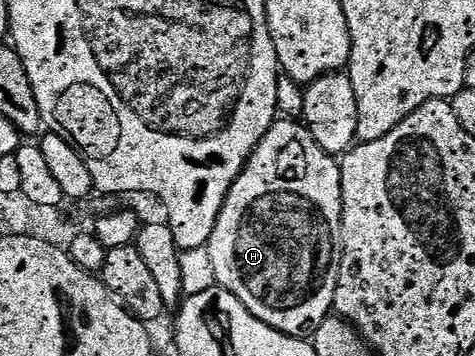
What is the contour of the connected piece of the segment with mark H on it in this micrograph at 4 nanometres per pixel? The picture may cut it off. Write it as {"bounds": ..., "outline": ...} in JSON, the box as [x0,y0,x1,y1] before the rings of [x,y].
{"bounds":[207,118,342,336],"outline":[[[281,118],[272,124],[272,128],[265,133],[262,141],[252,150],[247,167],[234,181],[232,188],[229,189],[224,208],[221,209],[218,221],[212,230],[207,249],[216,274],[216,282],[230,293],[234,293],[234,297],[238,297],[238,301],[242,301],[242,305],[246,305],[246,309],[250,309],[250,313],[254,317],[258,317],[275,331],[281,331],[283,335],[307,336],[307,331],[308,334],[315,332],[316,328],[322,325],[322,321],[333,314],[336,305],[336,290],[338,289],[342,254],[342,243],[338,238],[341,221],[342,181],[340,180],[339,162],[323,151],[322,145],[315,140],[303,122],[297,121],[295,118]]]}

